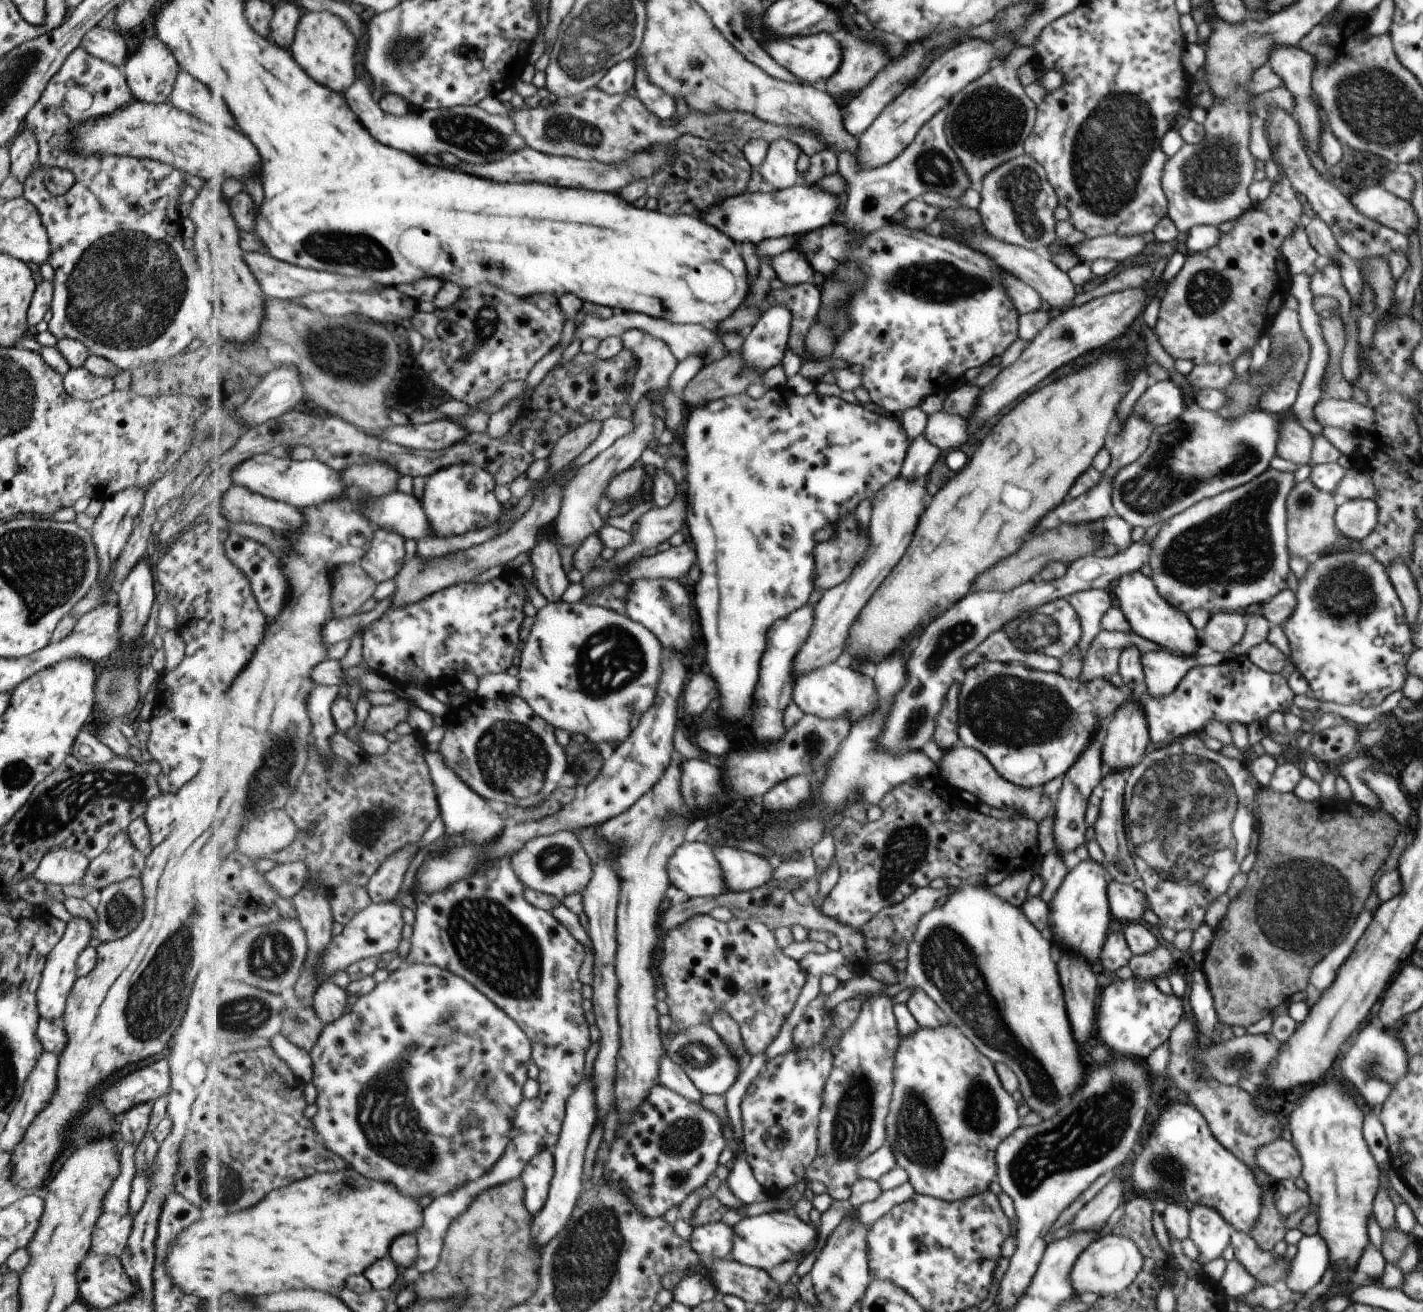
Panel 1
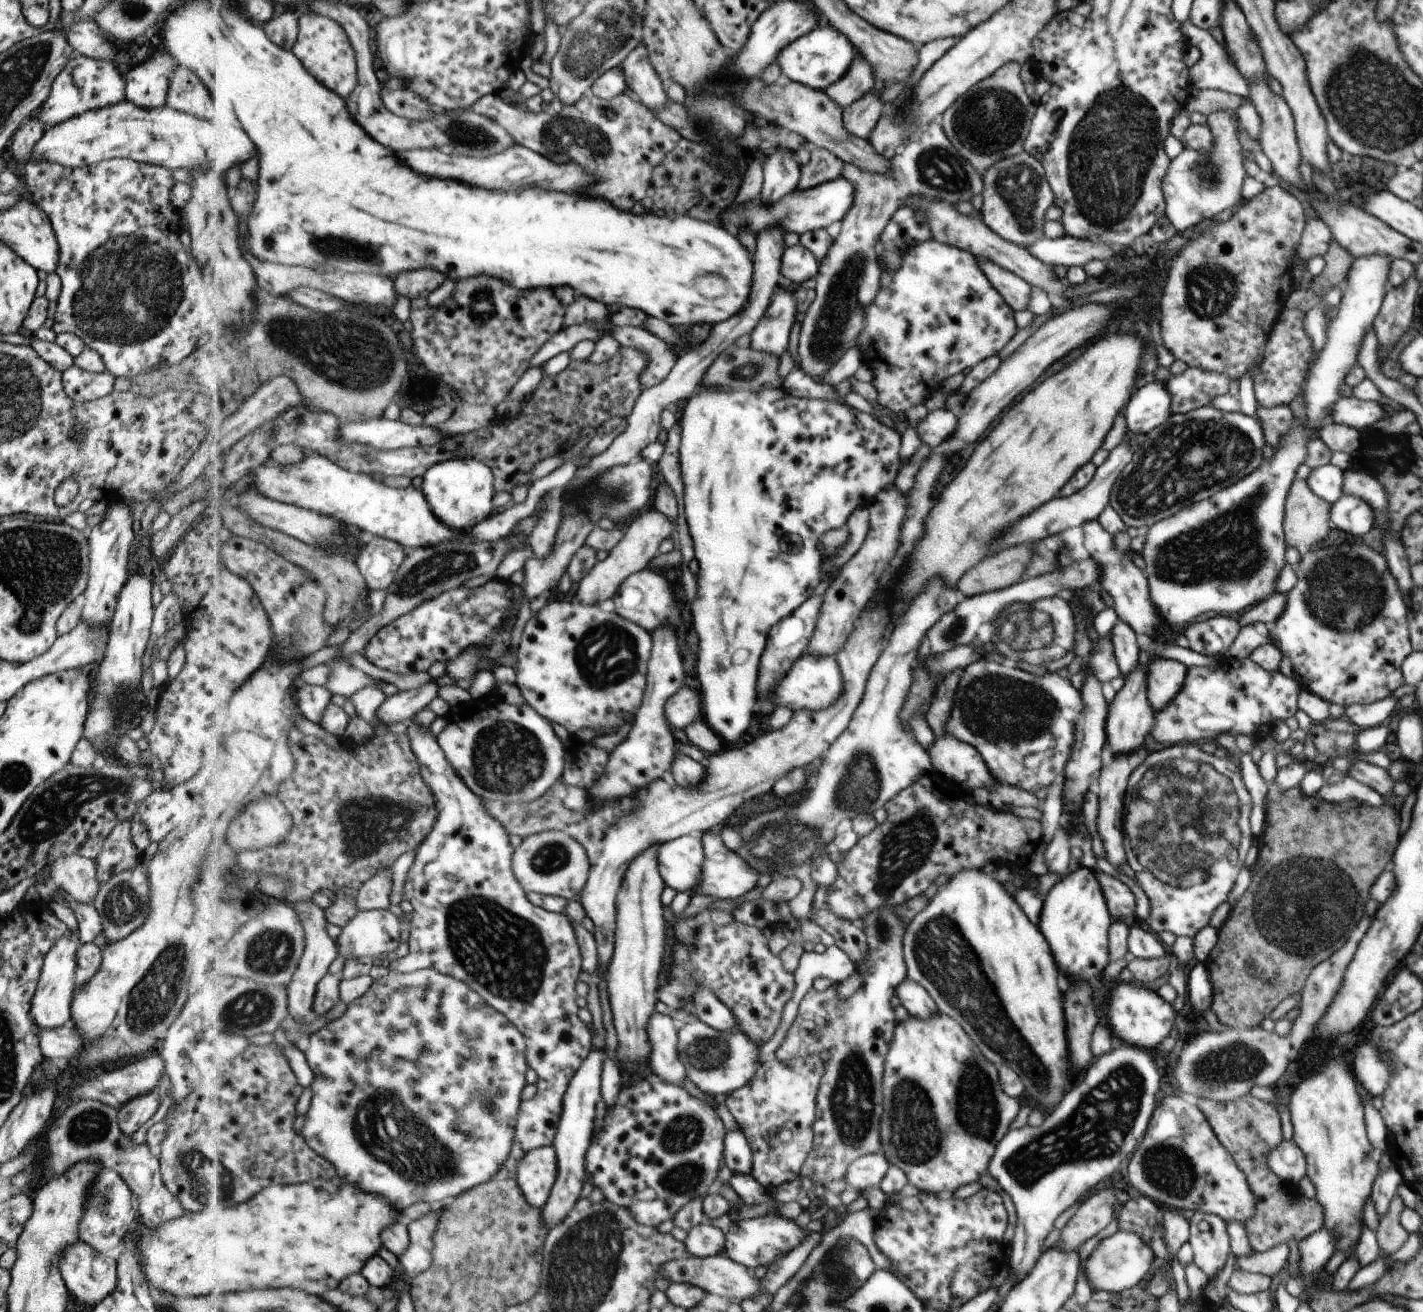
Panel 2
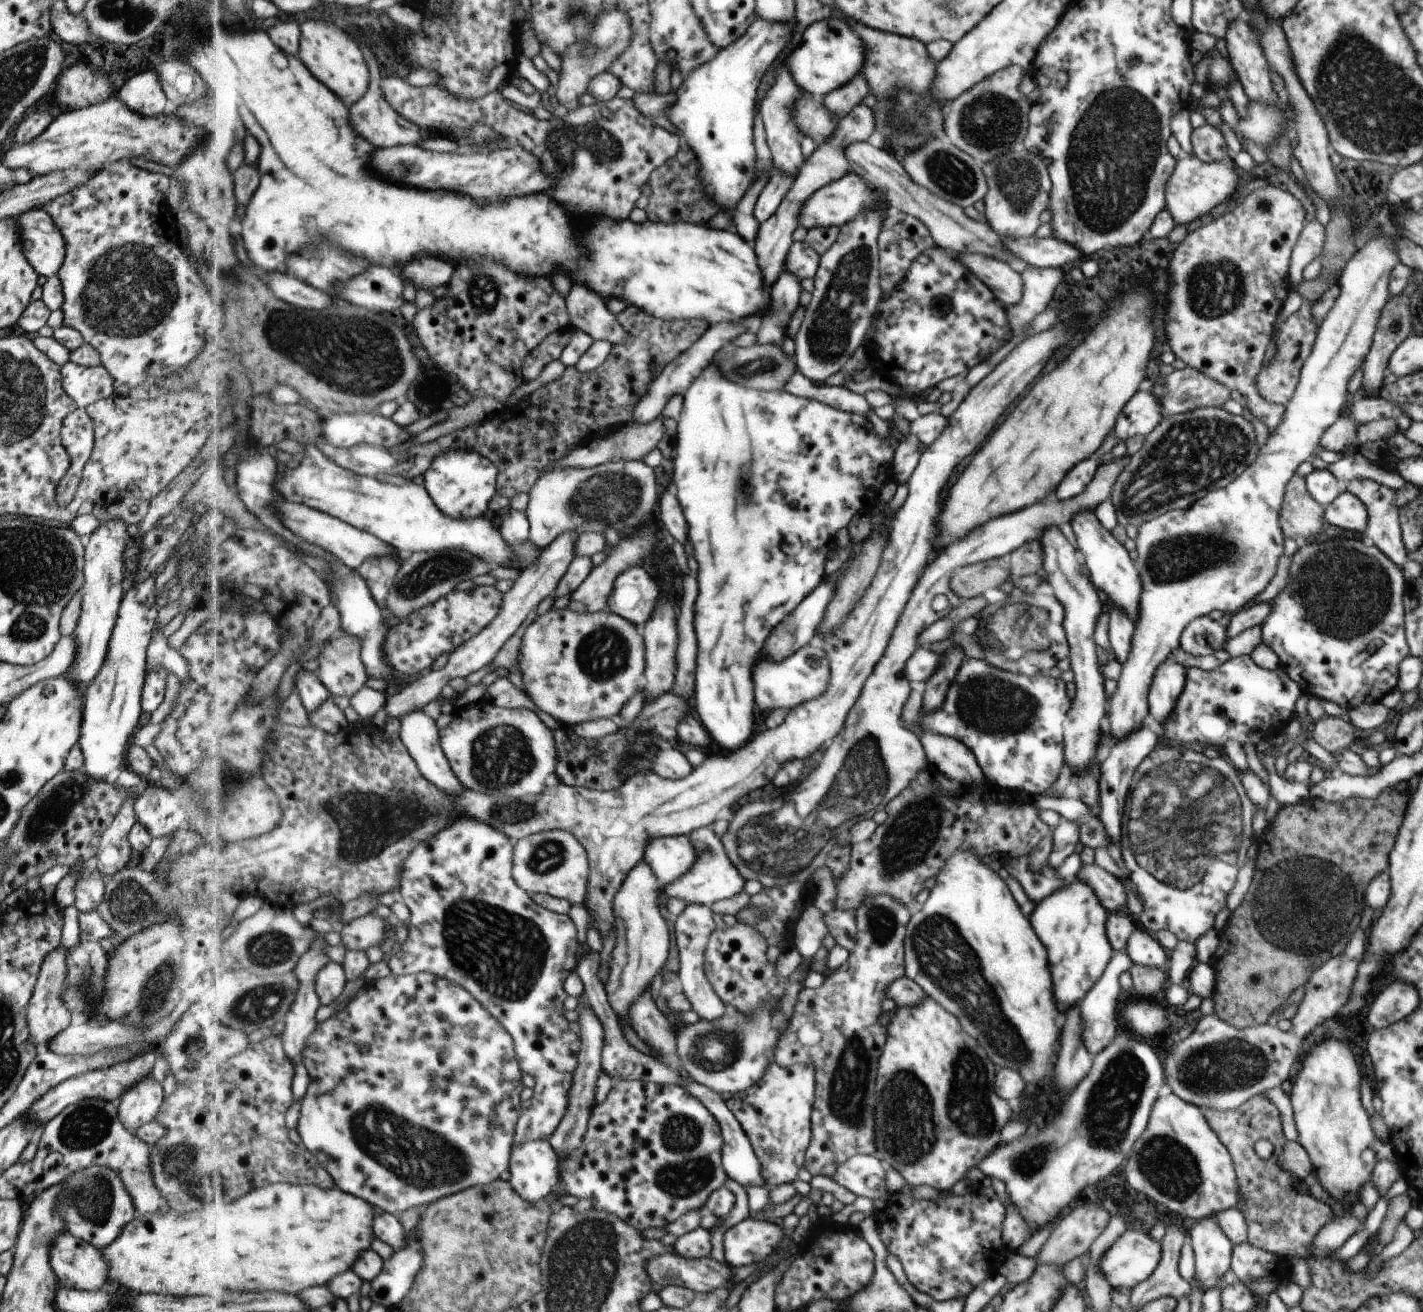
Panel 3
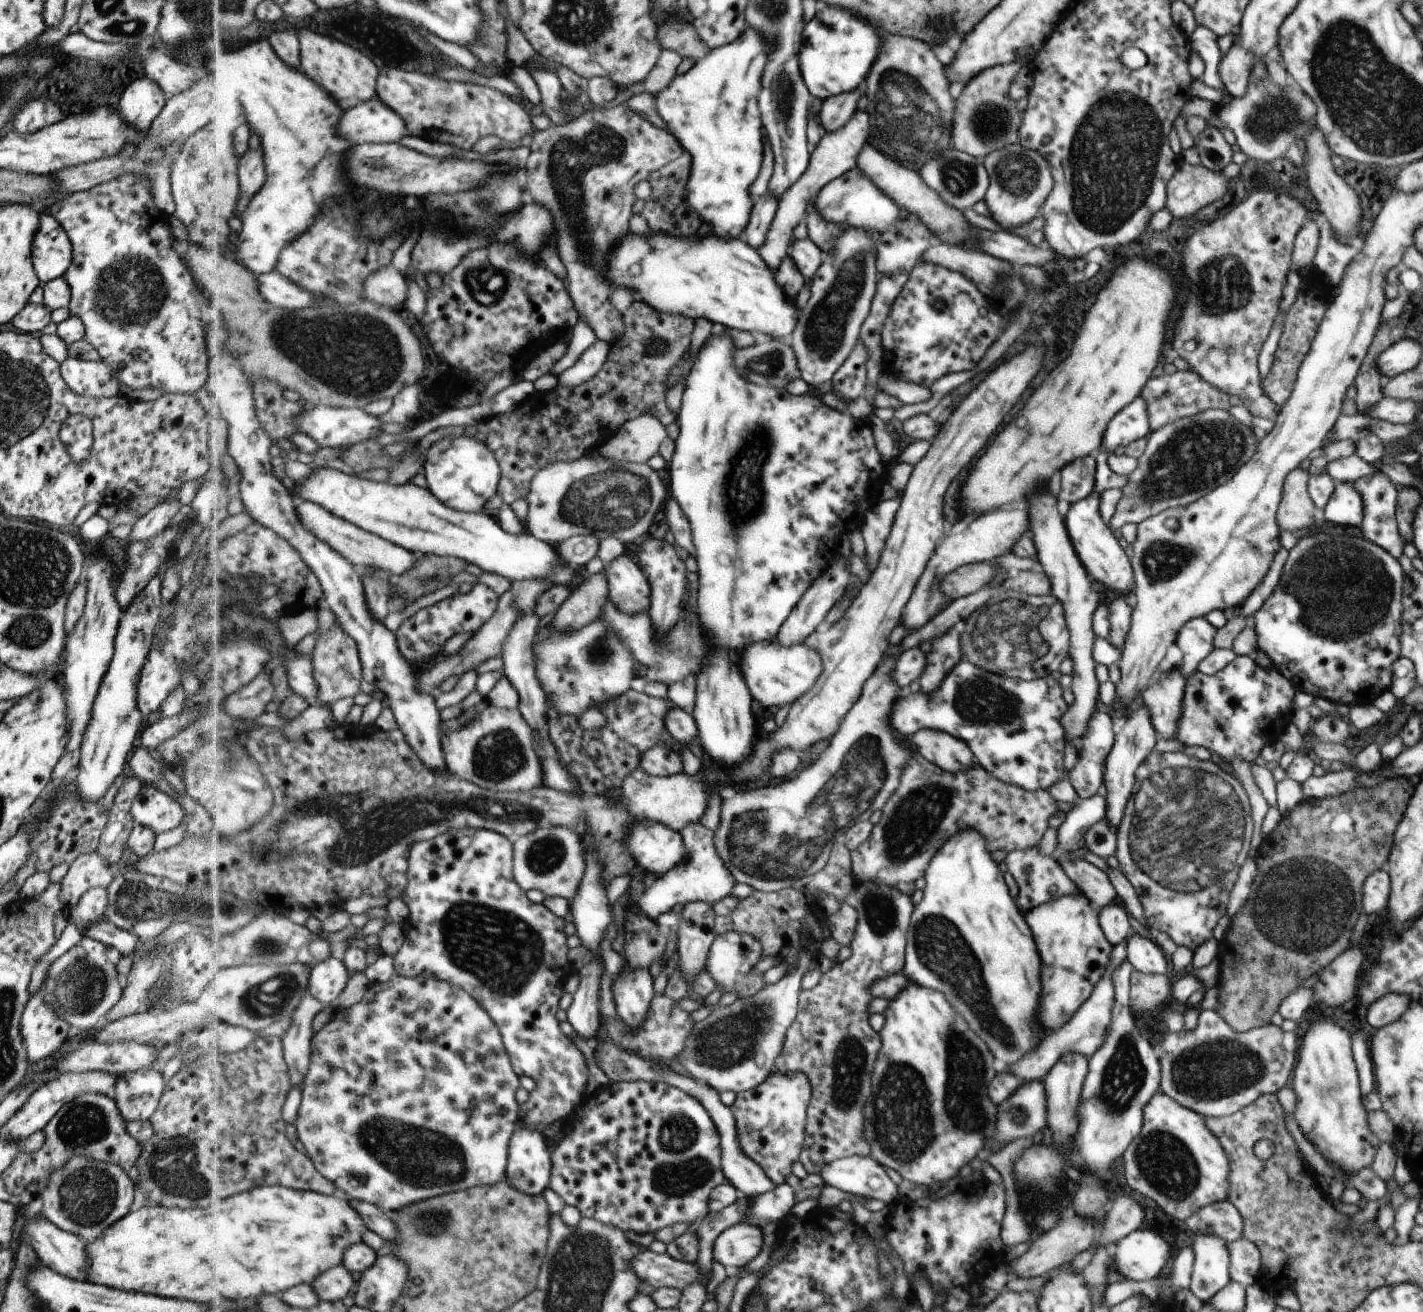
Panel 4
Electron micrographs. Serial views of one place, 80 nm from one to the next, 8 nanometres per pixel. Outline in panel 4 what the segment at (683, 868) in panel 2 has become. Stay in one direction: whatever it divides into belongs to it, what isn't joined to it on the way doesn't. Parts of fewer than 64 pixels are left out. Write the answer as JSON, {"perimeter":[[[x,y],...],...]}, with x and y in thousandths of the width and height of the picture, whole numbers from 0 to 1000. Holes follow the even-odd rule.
{"perimeter":[[[460,627],[446,628],[441,643],[443,643],[443,649],[446,649],[449,660],[462,668],[467,668],[481,654],[479,636]]]}

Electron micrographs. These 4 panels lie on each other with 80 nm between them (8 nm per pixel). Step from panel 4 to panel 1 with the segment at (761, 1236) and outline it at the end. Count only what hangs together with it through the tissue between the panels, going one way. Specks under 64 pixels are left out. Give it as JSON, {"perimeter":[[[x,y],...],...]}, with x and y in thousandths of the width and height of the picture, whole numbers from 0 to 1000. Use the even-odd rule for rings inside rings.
{"perimeter":[[[554,924],[524,928],[516,935],[514,960],[539,969],[547,966],[547,963],[553,963],[553,960],[556,960],[559,957],[565,958],[570,956],[574,951],[574,947],[577,942],[575,932],[564,931],[559,925]]]}

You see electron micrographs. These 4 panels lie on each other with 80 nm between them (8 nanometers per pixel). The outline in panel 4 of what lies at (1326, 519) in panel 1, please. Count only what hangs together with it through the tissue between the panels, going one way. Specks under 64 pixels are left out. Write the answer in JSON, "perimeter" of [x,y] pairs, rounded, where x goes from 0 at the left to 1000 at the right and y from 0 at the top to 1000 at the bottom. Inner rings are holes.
{"perimeter":[[[910,357],[907,360],[907,366],[904,366],[904,375],[902,375],[902,387],[899,387],[899,402],[909,407],[913,404],[917,404],[923,399],[923,390],[924,390],[923,383],[918,378],[918,369],[920,368],[918,358]]]}

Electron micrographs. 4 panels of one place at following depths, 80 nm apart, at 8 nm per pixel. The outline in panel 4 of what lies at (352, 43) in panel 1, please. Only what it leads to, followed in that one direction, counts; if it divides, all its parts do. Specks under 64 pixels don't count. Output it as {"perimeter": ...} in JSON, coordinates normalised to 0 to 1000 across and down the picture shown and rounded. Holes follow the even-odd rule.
{"perimeter":[[[217,21],[213,22],[210,26],[212,26],[211,43],[212,47],[213,47],[212,49],[213,55],[216,55],[221,63],[228,64],[228,67],[233,70],[233,73],[235,76],[238,76],[237,78],[238,81],[241,79],[241,82],[244,82],[244,85],[245,85],[247,82],[266,74],[267,55],[259,43],[257,43],[254,38],[251,38],[242,32],[238,32],[230,26],[226,26],[226,24],[221,24]]]}

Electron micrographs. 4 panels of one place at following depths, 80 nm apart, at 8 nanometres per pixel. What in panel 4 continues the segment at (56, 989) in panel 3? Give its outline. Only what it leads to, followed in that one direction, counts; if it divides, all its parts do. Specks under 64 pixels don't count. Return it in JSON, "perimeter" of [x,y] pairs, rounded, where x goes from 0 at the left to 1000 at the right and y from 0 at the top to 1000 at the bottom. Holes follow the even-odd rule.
{"perimeter":[[[29,753],[16,768],[13,776],[13,790],[18,799],[20,813],[37,804],[48,791],[48,782],[30,764]]]}

